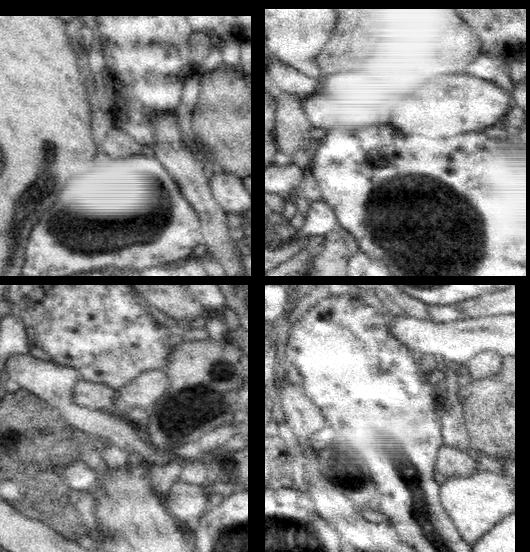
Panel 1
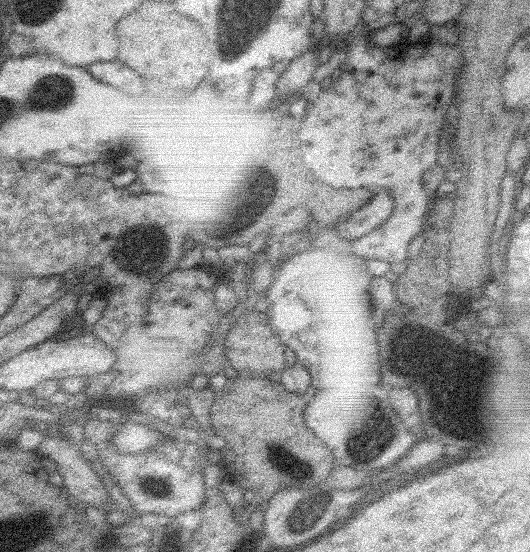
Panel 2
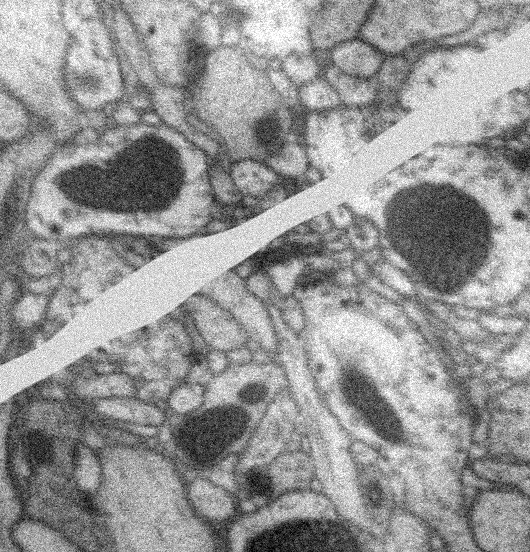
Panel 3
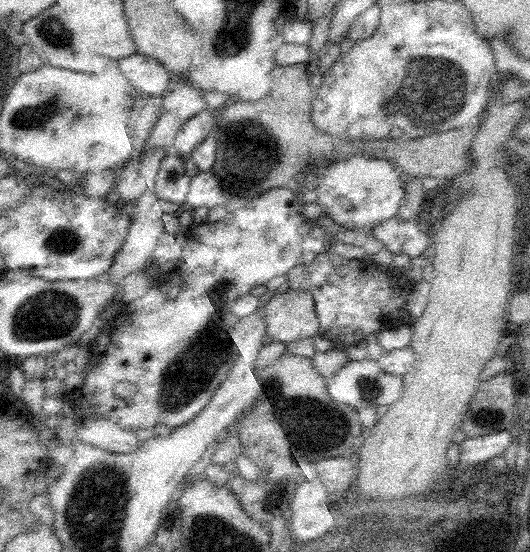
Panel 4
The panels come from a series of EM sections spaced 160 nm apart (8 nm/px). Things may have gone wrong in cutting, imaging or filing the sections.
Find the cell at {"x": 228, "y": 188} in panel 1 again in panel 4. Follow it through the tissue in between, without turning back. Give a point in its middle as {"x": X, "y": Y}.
{"x": 205, "y": 190}

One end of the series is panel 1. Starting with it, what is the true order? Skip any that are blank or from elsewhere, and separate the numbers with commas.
1, 3, 4, 2

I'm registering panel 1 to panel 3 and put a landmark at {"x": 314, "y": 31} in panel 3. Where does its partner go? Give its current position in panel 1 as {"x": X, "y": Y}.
{"x": 323, "y": 62}

